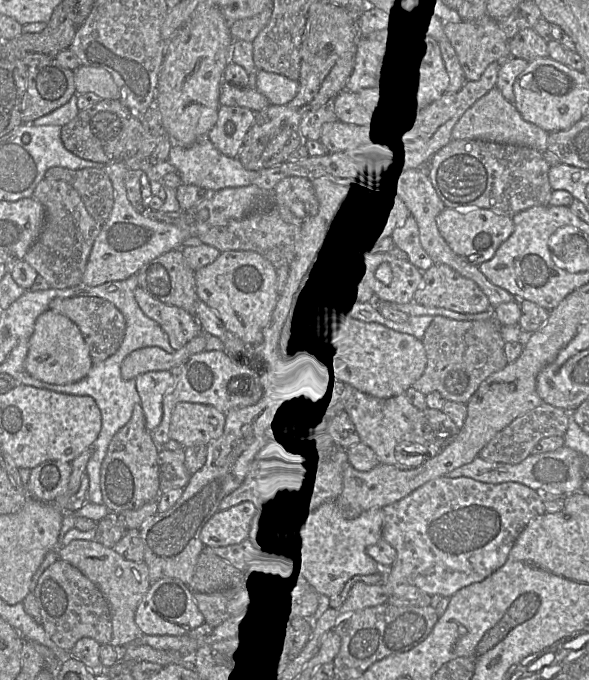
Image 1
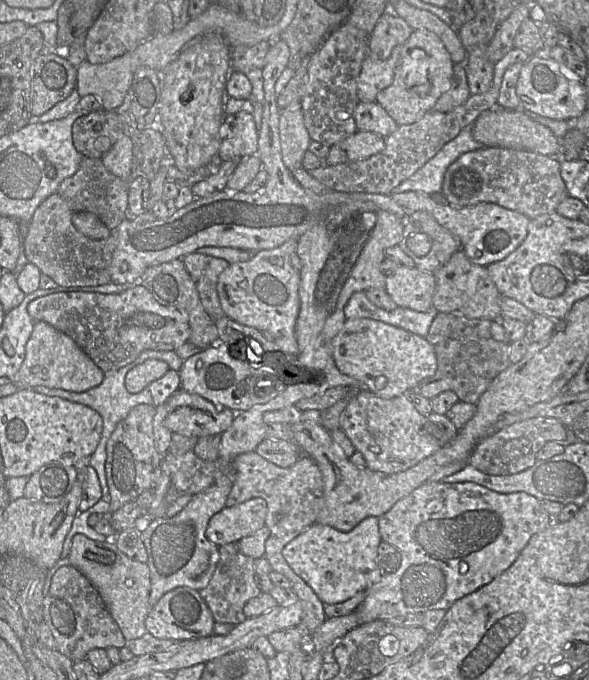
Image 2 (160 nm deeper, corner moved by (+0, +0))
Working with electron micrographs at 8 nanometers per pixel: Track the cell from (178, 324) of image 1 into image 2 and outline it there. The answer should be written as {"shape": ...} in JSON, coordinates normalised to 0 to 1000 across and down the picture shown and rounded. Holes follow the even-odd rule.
{"shape":[[[238,416],[197,432],[88,431],[53,443],[48,460],[58,472],[75,472],[124,499],[177,549],[224,534],[248,515],[299,516],[323,496],[316,463],[268,446]]]}

